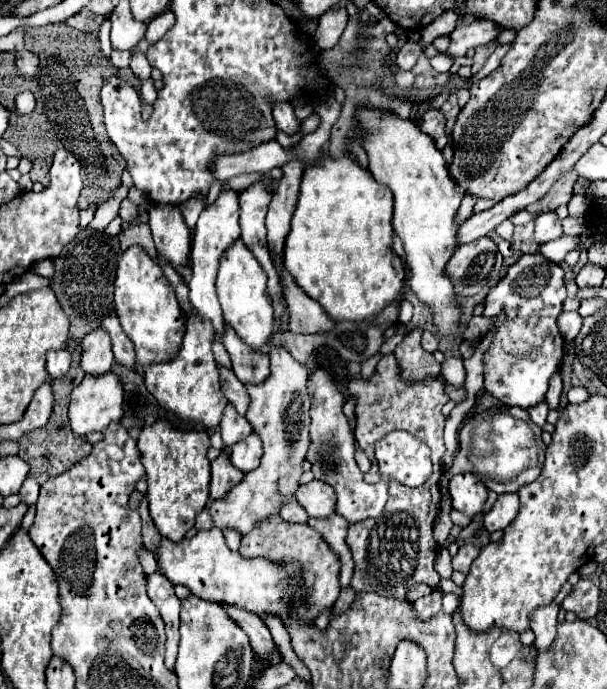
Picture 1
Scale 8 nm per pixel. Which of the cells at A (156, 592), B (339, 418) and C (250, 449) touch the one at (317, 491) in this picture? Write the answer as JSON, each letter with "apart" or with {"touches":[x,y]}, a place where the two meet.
{"A":"apart","B":{"touches":[330,487]},"C":"apart"}

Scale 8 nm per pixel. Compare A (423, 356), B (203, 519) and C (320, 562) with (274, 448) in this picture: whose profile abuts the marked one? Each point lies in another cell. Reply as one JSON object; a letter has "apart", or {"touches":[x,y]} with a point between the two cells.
{"A":"apart","B":{"touches":[211,516]},"C":{"touches":[259,521]}}

